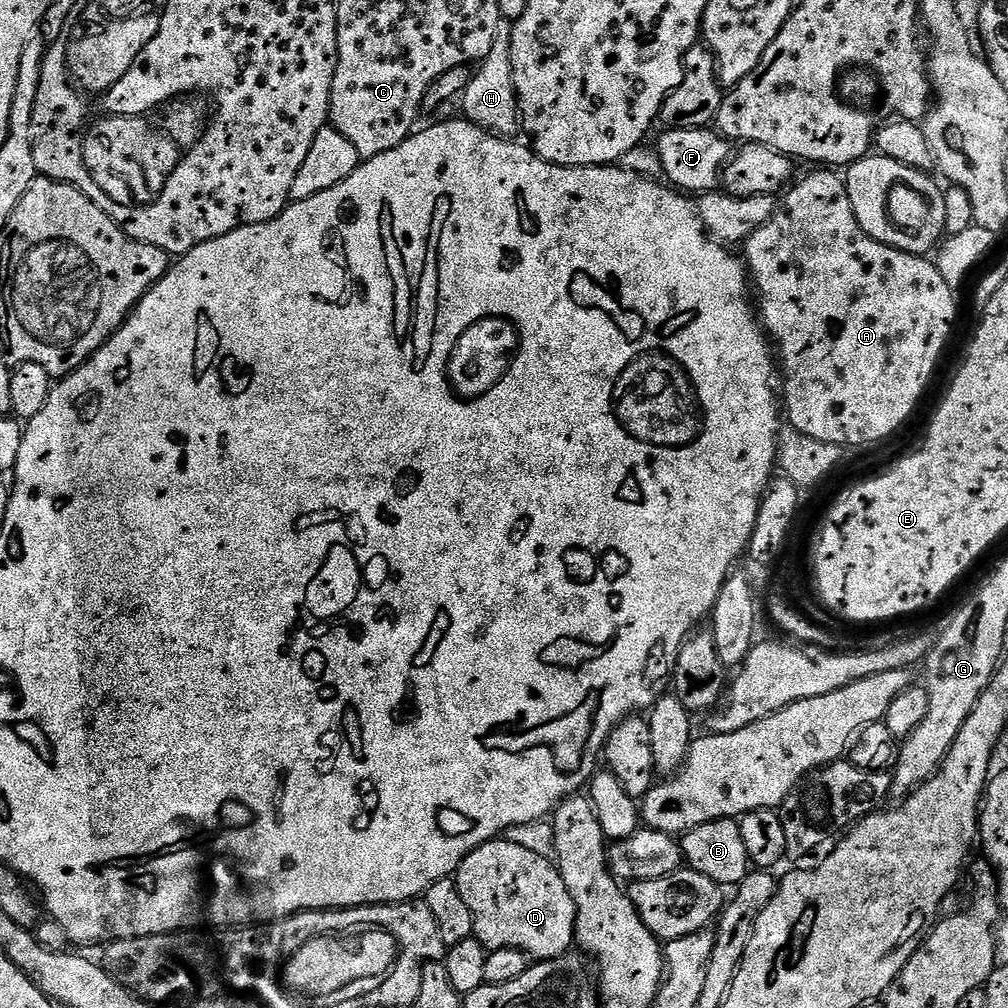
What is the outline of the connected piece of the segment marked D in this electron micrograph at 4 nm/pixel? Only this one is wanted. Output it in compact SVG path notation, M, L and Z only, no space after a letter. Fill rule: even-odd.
M505 838L487 840L460 863L460 871L454 879L458 894L462 894L462 899L466 901L466 907L474 918L473 937L482 942L484 948L513 948L539 962L565 956L573 947L576 939L574 898L570 898L570 890L566 890L566 882L562 882L560 869L551 859L539 857L533 851Z

